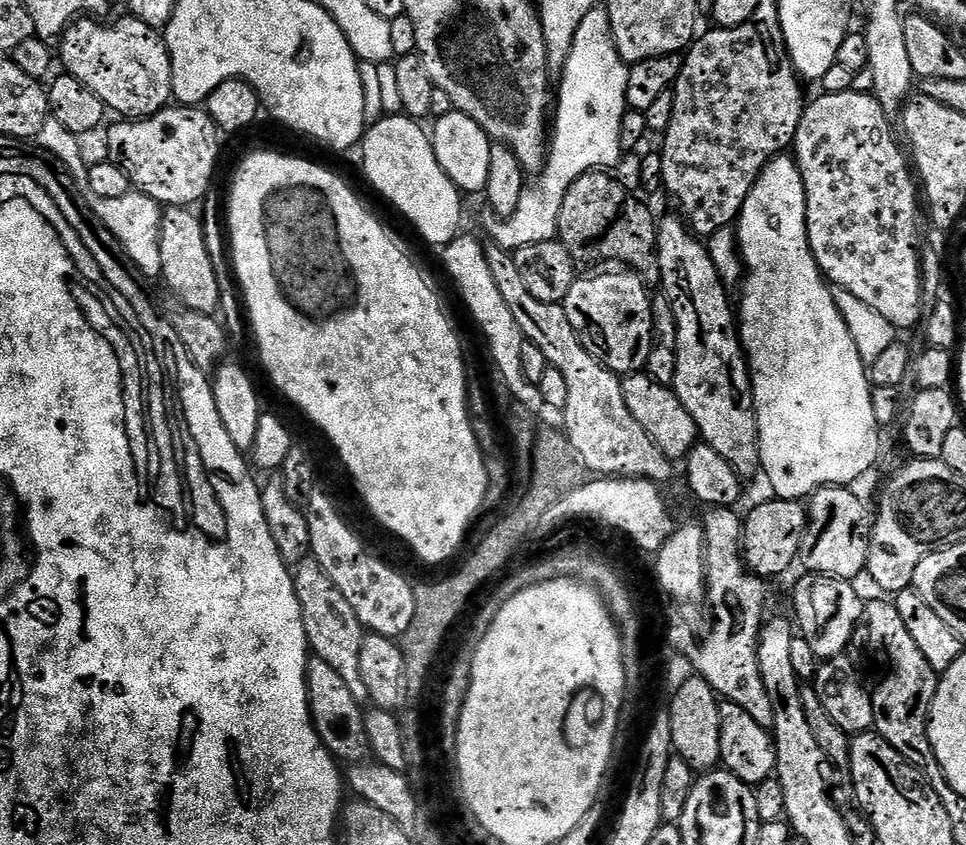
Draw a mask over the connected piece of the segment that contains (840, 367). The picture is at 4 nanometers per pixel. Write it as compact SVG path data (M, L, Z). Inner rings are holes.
M785 154L783 156L777 156L775 160L770 161L766 167L762 170L762 174L758 178L758 182L750 190L750 194L746 198L746 202L742 206L740 211L740 219L736 221L734 225L734 235L738 245L738 251L742 261L743 276L742 285L744 284L744 293L740 296L740 304L738 300L738 331L740 334L740 342L744 345L744 355L748 357L748 370L752 373L752 397L756 403L756 421L758 422L758 434L760 435L760 467L763 475L768 475L768 484L773 488L775 495L782 500L798 500L803 501L805 498L811 497L812 493L818 488L827 488L829 486L848 486L856 480L859 476L864 476L872 468L872 463L876 460L876 455L880 452L880 435L882 435L882 429L877 424L874 418L874 406L872 405L872 385L870 383L869 369L862 362L862 358L858 354L858 346L854 346L854 338L850 338L850 330L846 326L846 322L842 318L842 314L838 310L836 305L836 297L833 289L830 287L827 280L824 279L824 273L821 272L818 262L814 258L814 254L810 250L808 245L808 231L806 230L806 194L804 193L804 187L802 186L802 174L798 170L795 159L791 155Z

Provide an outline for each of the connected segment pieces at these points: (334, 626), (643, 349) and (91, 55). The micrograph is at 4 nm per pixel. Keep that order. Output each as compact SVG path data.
M309 558L295 565L292 581L298 606L302 610L302 622L309 649L345 680L346 686L350 686L350 694L354 694L356 700L367 701L368 691L366 682L362 682L360 662L366 629L358 622L358 614L354 614L354 606L346 602L342 590L338 590L338 586L330 582L330 574L326 574L326 570L322 570L322 566L314 559Z
M612 270L604 272L601 276L588 276L577 278L570 286L564 299L566 318L570 318L570 326L574 326L574 334L590 350L590 354L602 366L617 374L640 374L648 367L650 346L652 345L652 302L653 297L648 296L649 289L643 280L631 270Z
M125 14L113 28L103 28L103 23L92 18L73 20L58 41L58 60L64 63L63 71L78 78L98 98L102 98L105 109L117 112L120 118L143 118L152 116L169 107L172 94L172 59L168 53L168 41L157 29Z

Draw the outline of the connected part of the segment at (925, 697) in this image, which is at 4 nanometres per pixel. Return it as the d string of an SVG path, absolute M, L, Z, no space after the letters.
M869 599L866 604L866 628L872 640L880 640L888 660L892 663L892 673L872 692L874 702L875 731L890 742L898 754L902 754L918 768L923 768L929 777L941 775L940 763L928 737L928 713L932 711L934 694L938 683L938 674L926 662L922 650L918 650L914 637L898 614L895 603Z

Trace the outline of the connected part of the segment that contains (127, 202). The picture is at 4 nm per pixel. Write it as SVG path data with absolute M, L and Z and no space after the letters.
M49 115L43 123L36 142L44 151L58 157L67 166L80 196L90 205L95 216L115 234L135 269L139 273L141 271L144 275L157 279L161 272L160 219L163 211L156 200L135 190L127 192L122 198L98 198L98 194L94 194L90 189L89 165L84 162L79 137L66 130L52 115Z

